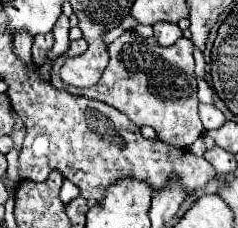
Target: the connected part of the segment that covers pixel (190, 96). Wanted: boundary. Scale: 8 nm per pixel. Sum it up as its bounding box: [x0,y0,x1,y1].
[68,31,204,149]

